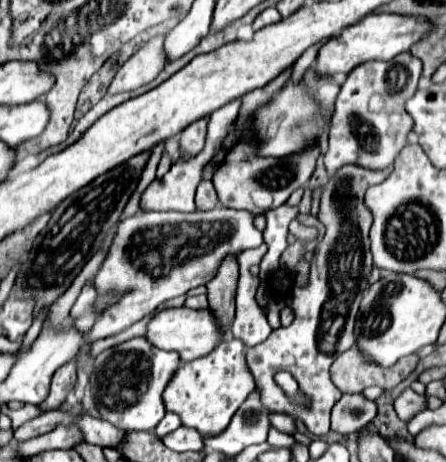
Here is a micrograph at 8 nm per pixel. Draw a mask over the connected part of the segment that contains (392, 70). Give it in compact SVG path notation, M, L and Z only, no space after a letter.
M402 53L394 61L370 61L358 65L344 81L334 107L334 121L330 127L330 147L326 153L326 171L332 175L338 167L354 163L372 171L382 171L394 165L398 153L406 145L406 135L414 121L404 105L418 89L422 75L422 61L412 53Z

